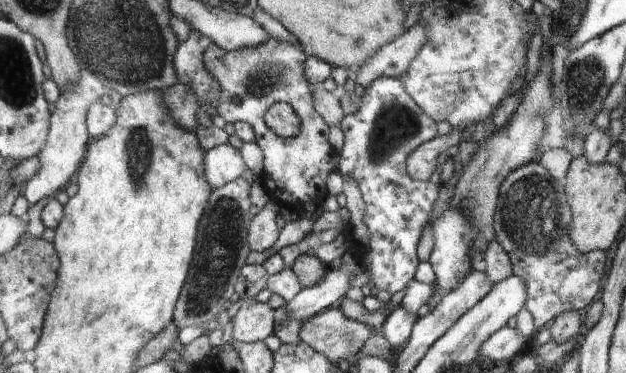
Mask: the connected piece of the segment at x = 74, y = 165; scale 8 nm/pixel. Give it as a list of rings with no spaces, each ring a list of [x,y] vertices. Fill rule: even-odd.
[[[88,68],[84,69],[82,80],[70,90],[64,90],[53,113],[53,125],[50,129],[48,146],[39,154],[42,170],[34,176],[25,188],[25,195],[30,206],[36,206],[40,200],[50,200],[64,191],[82,168],[93,137],[90,134],[88,115],[93,104],[100,102],[107,94],[107,88],[99,76]]]

